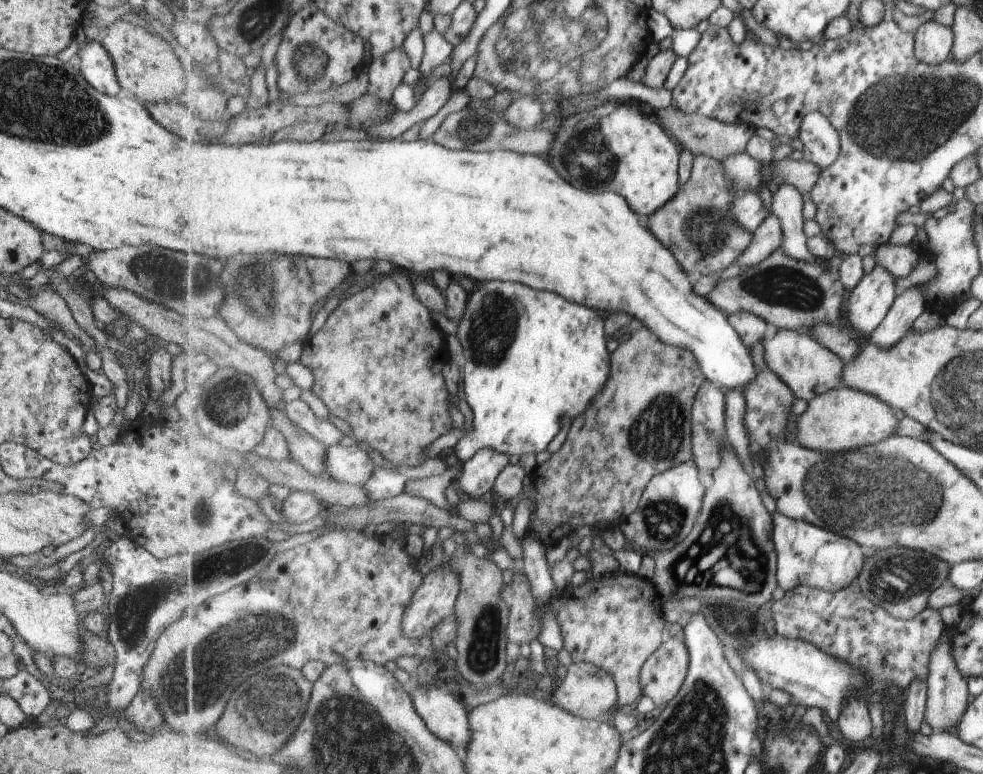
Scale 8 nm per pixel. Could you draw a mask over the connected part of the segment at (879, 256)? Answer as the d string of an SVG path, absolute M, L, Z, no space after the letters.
M889 242L873 248L871 254L875 264L887 269L895 278L905 278L915 268L921 256L911 246L893 245Z

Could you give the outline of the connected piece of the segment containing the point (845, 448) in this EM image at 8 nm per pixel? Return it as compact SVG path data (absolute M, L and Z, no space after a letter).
M843 384L808 402L807 410L798 418L798 440L813 450L847 453L865 445L874 445L896 432L895 411L873 395Z

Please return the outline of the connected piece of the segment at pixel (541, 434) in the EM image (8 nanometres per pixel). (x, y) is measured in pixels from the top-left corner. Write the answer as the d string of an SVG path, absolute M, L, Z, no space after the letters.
M485 282L479 290L469 292L464 316L458 320L456 336L463 348L464 363L461 368L464 372L464 396L473 412L471 432L464 432L464 437L455 446L458 458L464 463L485 447L494 448L511 456L515 456L515 454L518 456L521 456L521 454L537 454L537 452L547 450L547 446L559 434L559 430L563 426L563 418L571 418L573 423L573 420L583 414L589 408L589 405L592 405L592 402L596 400L597 396L603 393L604 386L607 385L608 378L611 376L612 355L607 350L603 316L599 312L595 312L595 310L589 310L587 306L577 306L573 302L567 302L563 296L559 296L555 292L533 290L533 288L517 284L517 282Z

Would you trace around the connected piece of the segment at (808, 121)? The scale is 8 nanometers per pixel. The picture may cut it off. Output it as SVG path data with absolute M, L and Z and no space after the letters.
M820 112L809 113L801 123L798 138L802 141L803 158L822 169L831 166L842 152L840 132Z

